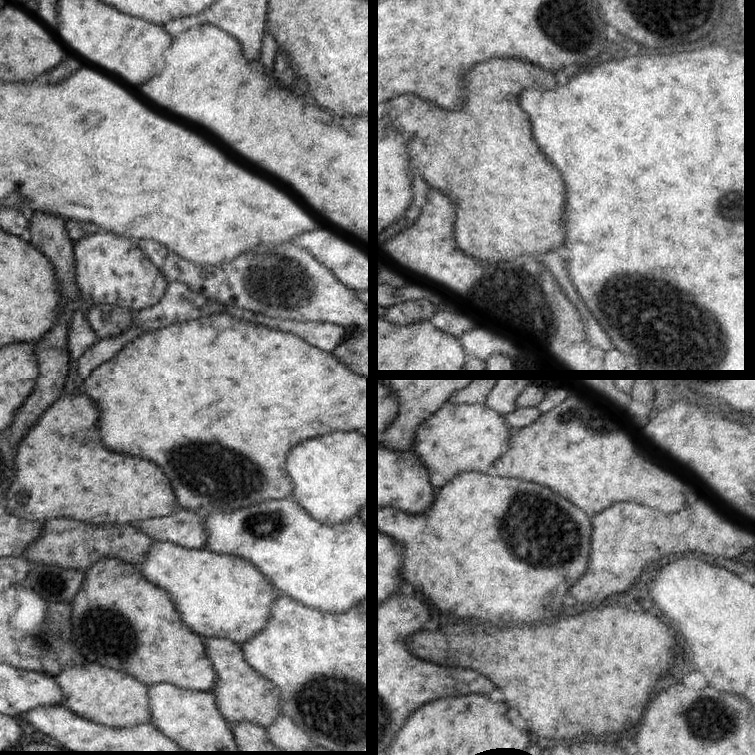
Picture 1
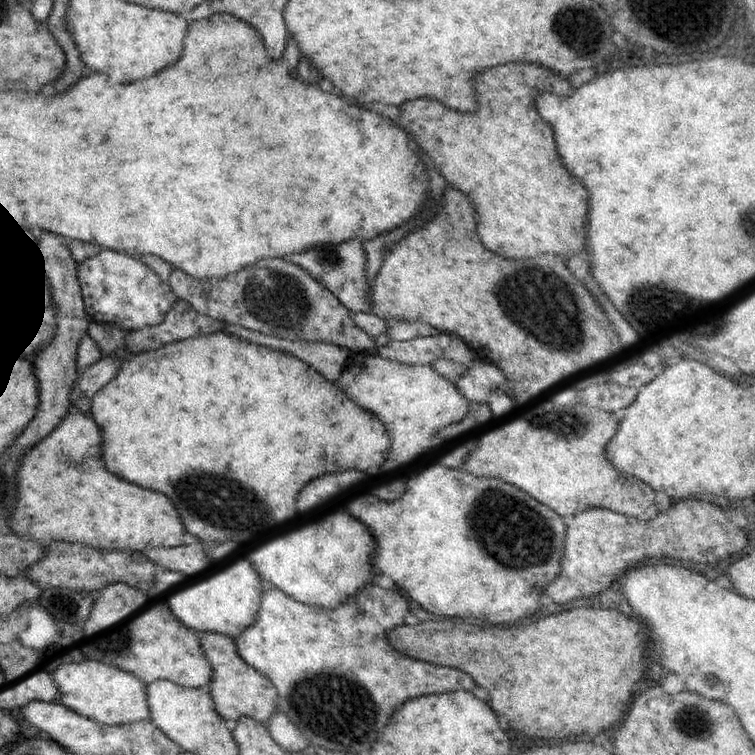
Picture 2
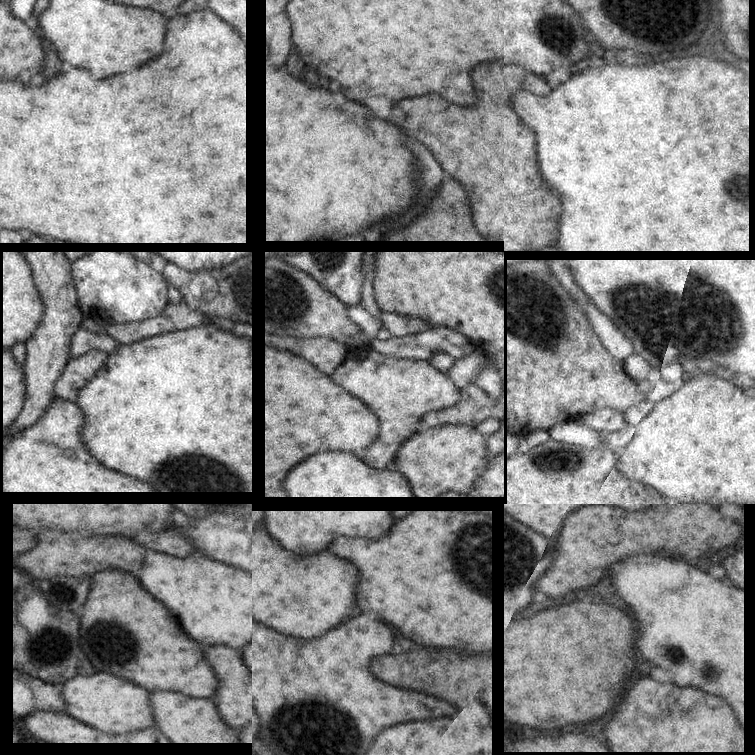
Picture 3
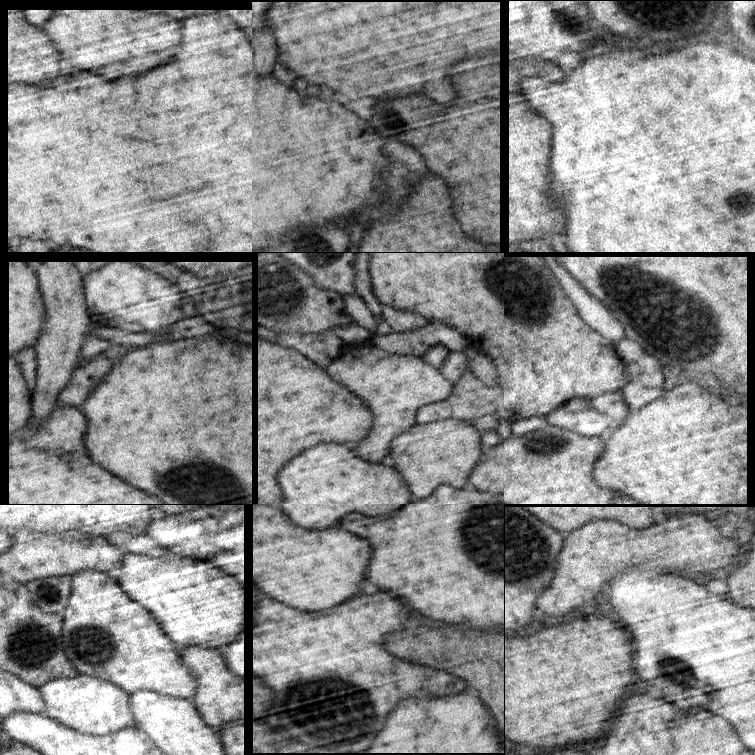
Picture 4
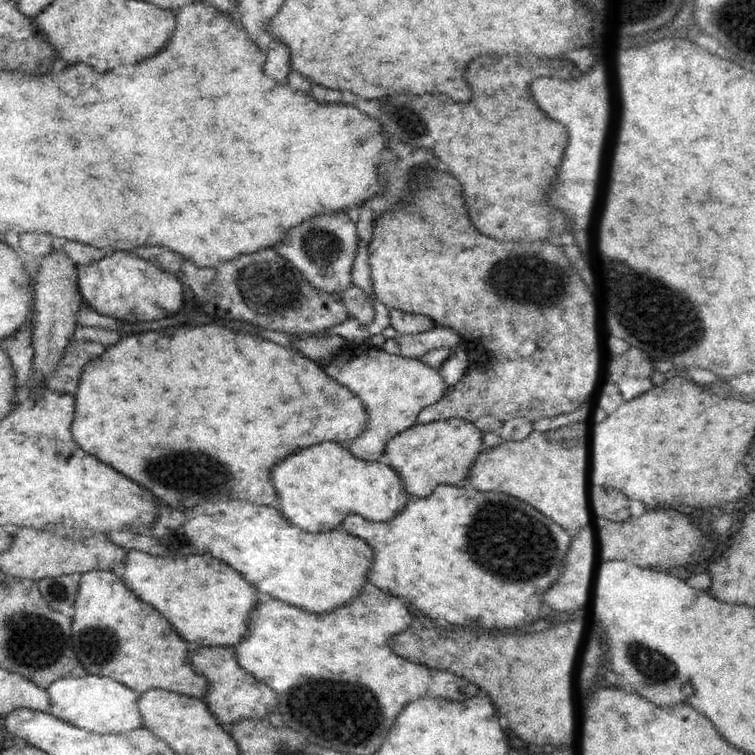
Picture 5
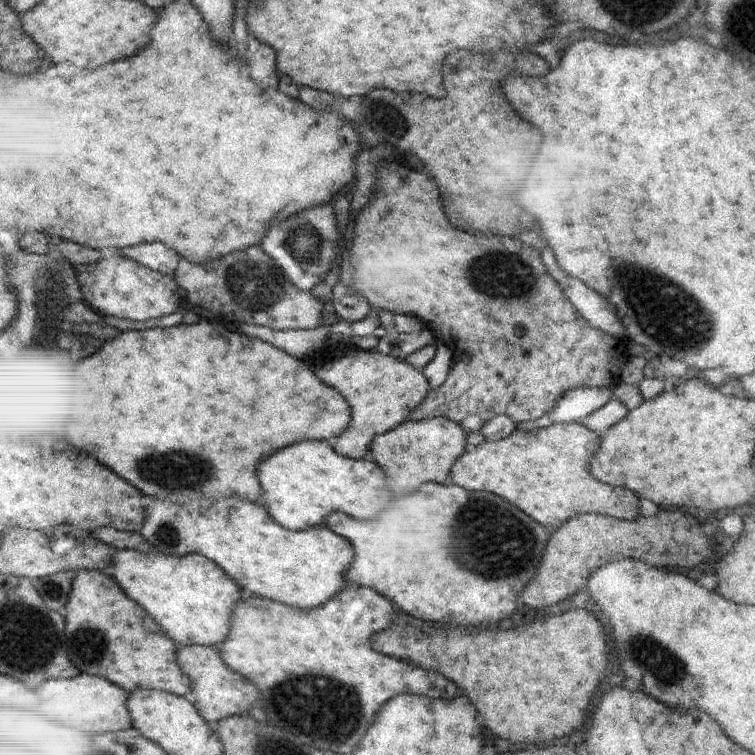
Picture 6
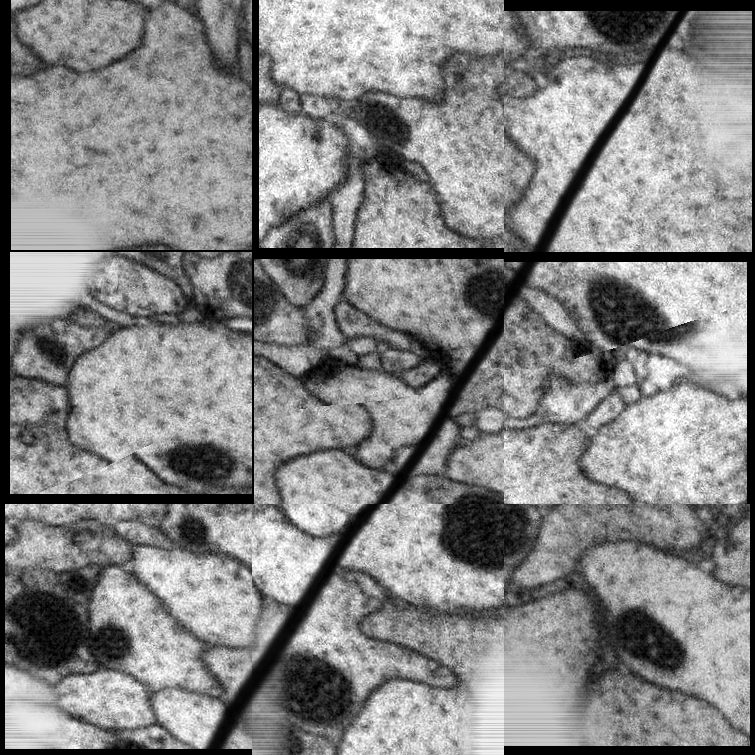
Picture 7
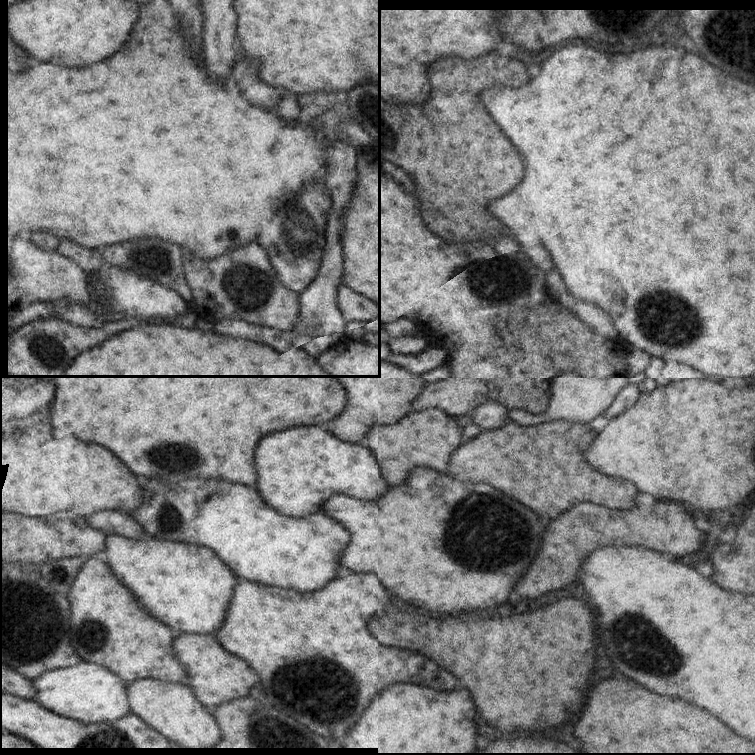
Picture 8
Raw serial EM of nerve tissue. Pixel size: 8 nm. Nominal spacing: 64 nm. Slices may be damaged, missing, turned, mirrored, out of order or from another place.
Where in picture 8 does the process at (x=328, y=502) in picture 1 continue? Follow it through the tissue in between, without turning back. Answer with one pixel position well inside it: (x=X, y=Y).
(x=299, y=469)

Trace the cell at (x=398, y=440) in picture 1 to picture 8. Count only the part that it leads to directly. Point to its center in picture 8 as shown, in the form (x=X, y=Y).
(x=379, y=386)

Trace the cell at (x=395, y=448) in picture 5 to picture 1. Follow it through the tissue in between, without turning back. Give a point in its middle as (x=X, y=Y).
(x=454, y=440)

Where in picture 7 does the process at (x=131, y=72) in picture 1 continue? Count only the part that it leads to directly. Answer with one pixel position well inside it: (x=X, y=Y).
(x=74, y=27)

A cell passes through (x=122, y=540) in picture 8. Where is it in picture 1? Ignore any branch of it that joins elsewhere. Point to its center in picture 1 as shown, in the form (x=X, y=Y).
(x=218, y=596)

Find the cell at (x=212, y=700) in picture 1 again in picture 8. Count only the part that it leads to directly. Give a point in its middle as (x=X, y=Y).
(x=172, y=710)

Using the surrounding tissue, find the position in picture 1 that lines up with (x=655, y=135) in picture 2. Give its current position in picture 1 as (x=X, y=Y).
(x=632, y=123)

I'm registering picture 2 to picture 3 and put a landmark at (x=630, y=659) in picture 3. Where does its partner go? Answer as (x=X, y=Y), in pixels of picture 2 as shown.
(x=631, y=666)

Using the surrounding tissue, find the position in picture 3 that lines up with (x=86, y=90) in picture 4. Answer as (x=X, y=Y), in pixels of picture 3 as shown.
(x=66, y=84)

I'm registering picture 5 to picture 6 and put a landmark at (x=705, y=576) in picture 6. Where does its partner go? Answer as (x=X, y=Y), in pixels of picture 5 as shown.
(x=691, y=575)

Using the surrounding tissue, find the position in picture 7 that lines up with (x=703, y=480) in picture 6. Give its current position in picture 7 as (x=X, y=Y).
(x=703, y=483)

